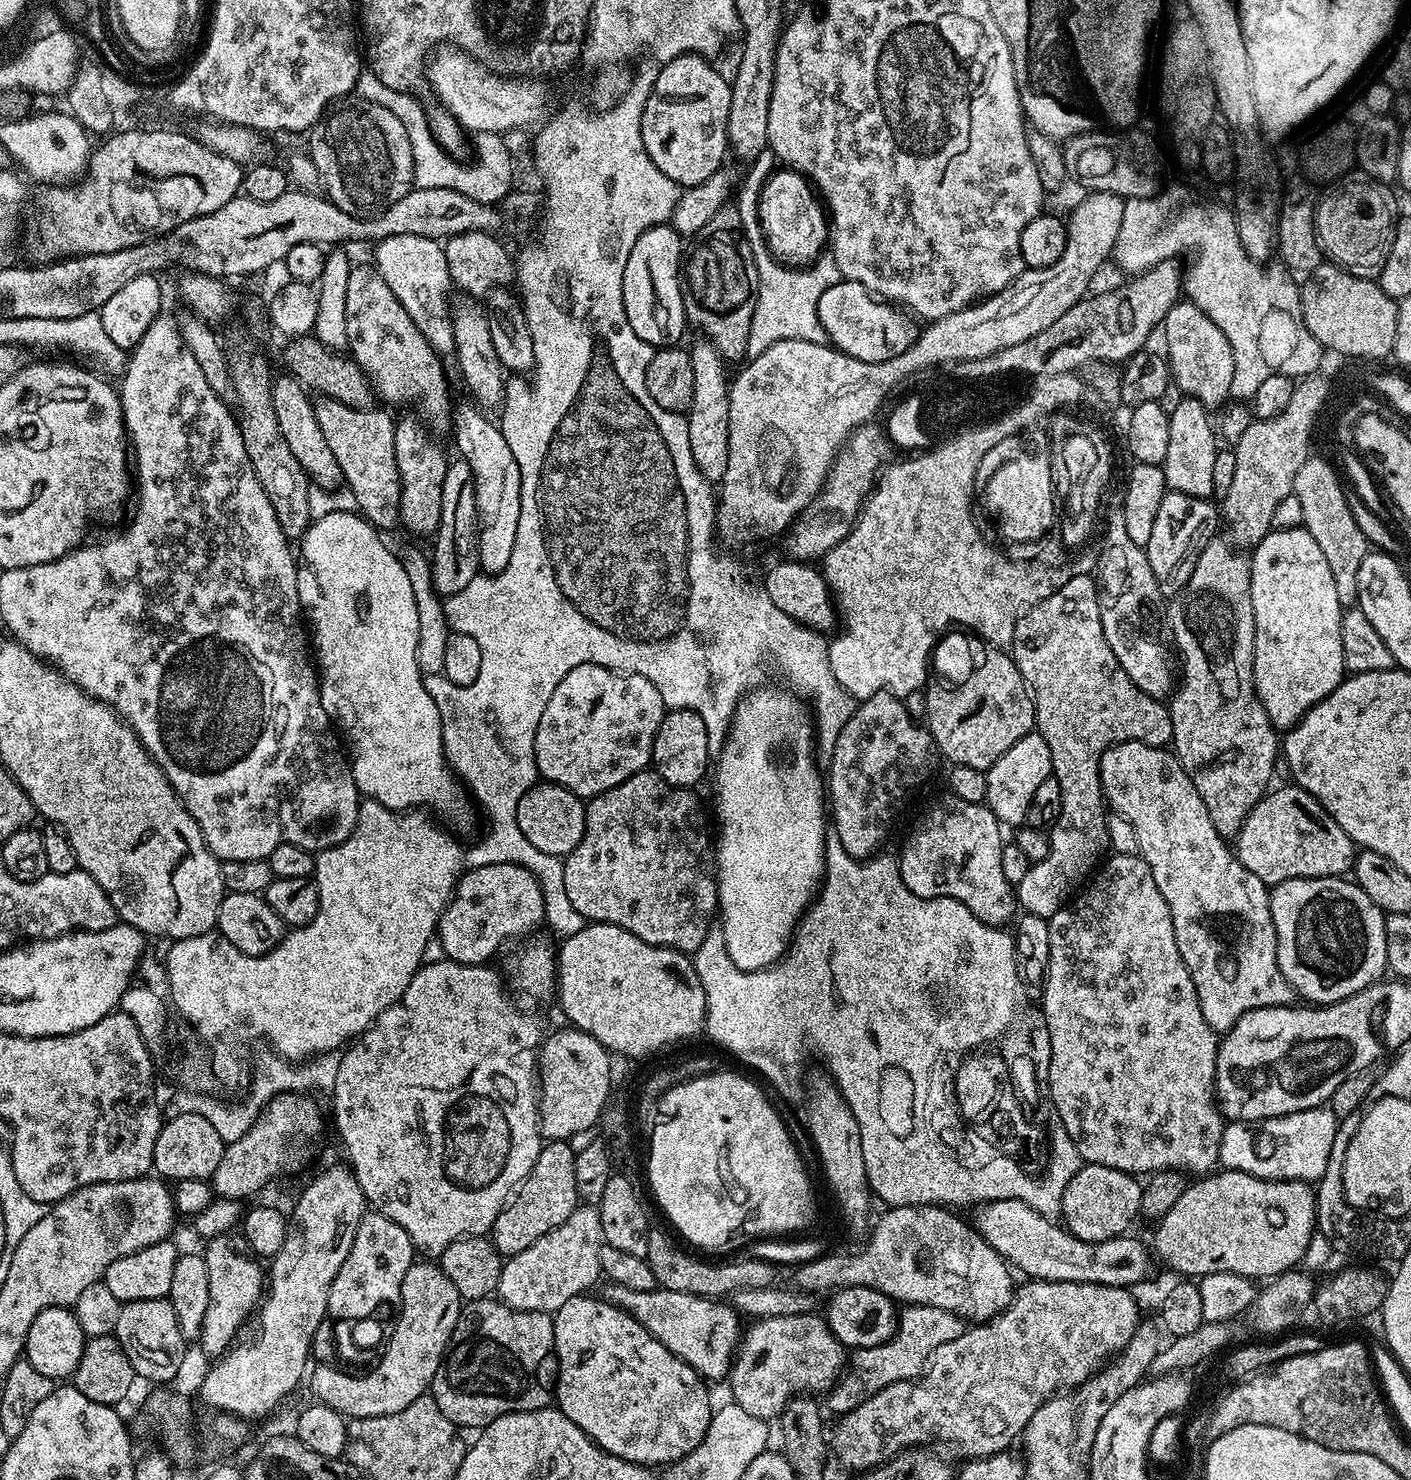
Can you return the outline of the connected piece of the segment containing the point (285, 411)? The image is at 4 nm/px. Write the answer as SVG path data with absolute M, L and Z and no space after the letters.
M277 375L272 383L272 401L274 402L274 412L278 416L282 438L289 444L294 458L298 459L299 465L302 466L309 479L319 489L337 489L343 483L341 468L318 424L315 405L307 389L290 375Z

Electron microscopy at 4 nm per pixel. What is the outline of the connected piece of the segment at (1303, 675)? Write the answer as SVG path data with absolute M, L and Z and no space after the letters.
M1277 528L1266 534L1250 552L1252 577L1250 598L1254 602L1256 645L1254 646L1254 686L1272 727L1287 730L1299 724L1309 710L1322 702L1345 679L1342 658L1342 609L1334 587L1334 577L1318 542L1303 528Z

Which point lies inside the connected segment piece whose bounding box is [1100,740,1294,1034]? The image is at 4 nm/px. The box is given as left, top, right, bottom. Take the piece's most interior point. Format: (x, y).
(1221, 913)

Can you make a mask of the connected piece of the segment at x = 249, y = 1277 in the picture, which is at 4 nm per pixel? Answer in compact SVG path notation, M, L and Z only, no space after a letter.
M219 1236L211 1241L208 1249L203 1249L202 1255L206 1270L210 1273L210 1304L206 1310L206 1318L202 1318L198 1344L212 1358L219 1358L232 1347L242 1329L249 1323L250 1317L257 1311L266 1291L266 1272L263 1267L260 1269L256 1265L259 1263L251 1255L236 1253L228 1236Z

